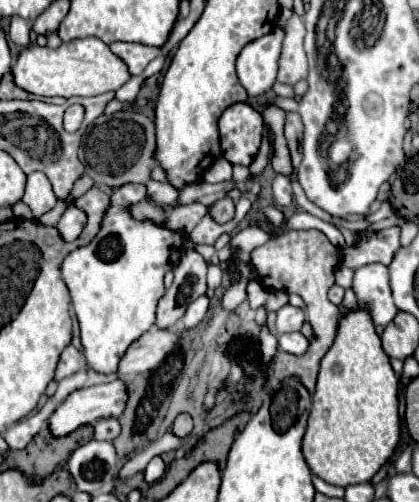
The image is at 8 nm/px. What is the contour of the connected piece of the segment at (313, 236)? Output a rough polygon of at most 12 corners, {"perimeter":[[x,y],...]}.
{"perimeter":[[290,230],[250,254],[266,290],[298,294],[308,352],[274,356],[278,380],[314,392],[342,308],[326,298],[338,250],[320,230]]}

